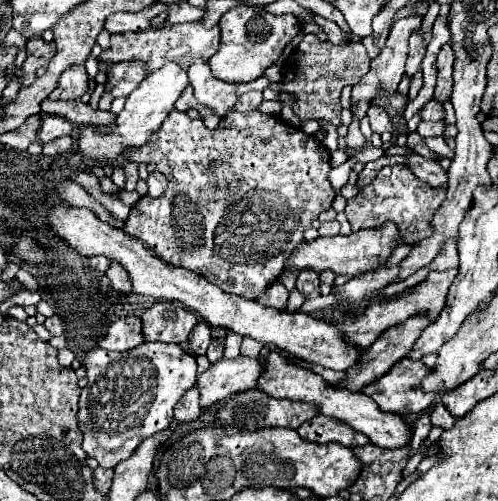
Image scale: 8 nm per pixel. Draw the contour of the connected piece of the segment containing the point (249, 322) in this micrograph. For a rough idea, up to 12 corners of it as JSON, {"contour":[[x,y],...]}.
{"contour":[[88,208],[48,224],[84,256],[104,254],[132,290],[178,300],[226,328],[330,370],[360,350],[334,324],[230,296],[176,268]]}

